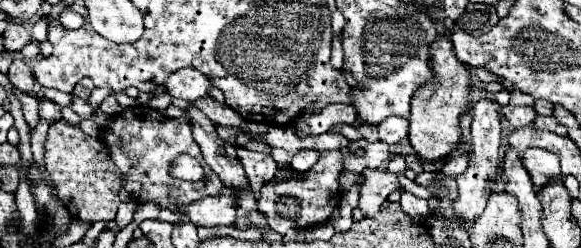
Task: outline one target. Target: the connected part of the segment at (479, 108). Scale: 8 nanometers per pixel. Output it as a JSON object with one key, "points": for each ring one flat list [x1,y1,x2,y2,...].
{"points":[[479,99,473,105,473,123,471,123,471,135,473,135,473,159,471,165,465,173,457,175,457,187,459,187,459,195,453,201,453,211,455,217,459,219,459,223,463,223,463,227,467,227,467,231,471,229,471,225,475,225,475,219,483,213,483,207,487,203,487,195,489,195,489,187,487,181,497,173,499,167,499,159,503,155,501,153,501,123,499,123,499,105,491,99]]}

